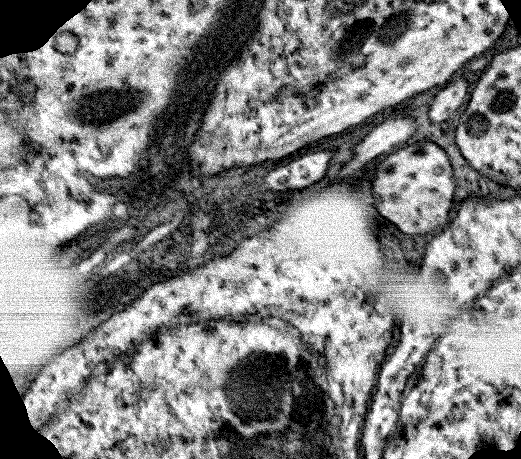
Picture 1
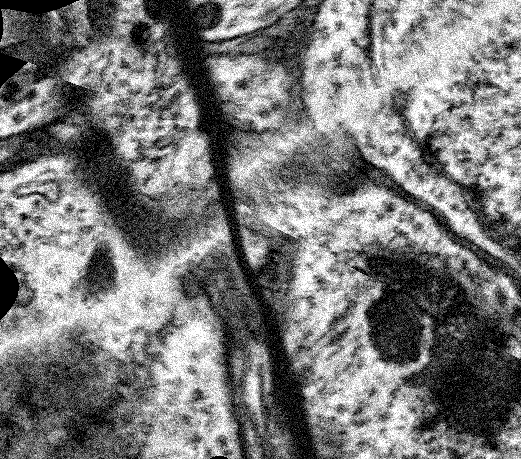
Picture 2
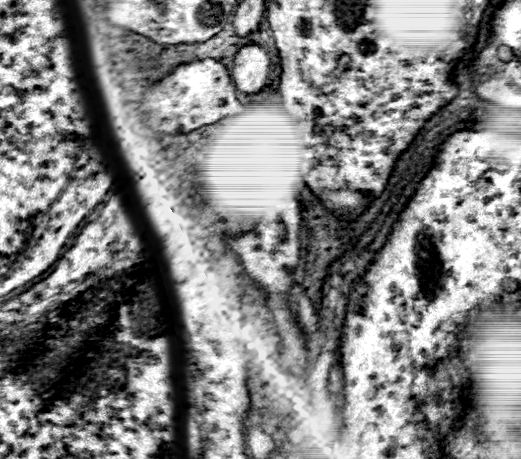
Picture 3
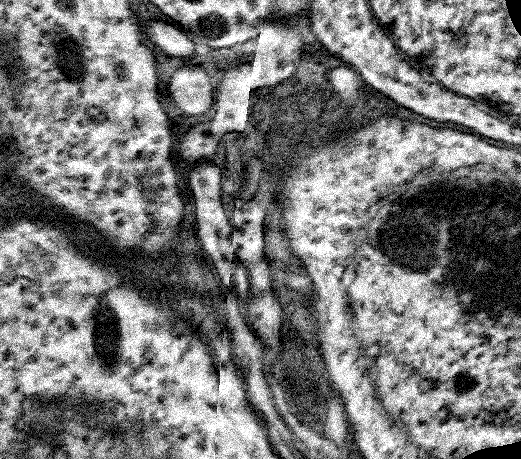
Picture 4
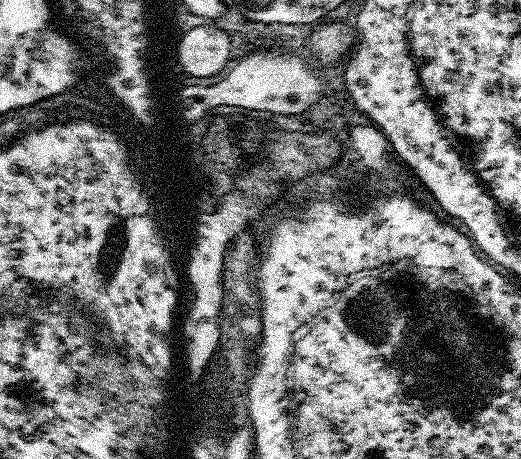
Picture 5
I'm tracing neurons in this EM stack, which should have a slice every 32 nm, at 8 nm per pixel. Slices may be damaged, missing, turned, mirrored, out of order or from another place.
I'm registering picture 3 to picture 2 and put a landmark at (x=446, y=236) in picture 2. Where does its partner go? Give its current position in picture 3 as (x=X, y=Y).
(x=62, y=264)

